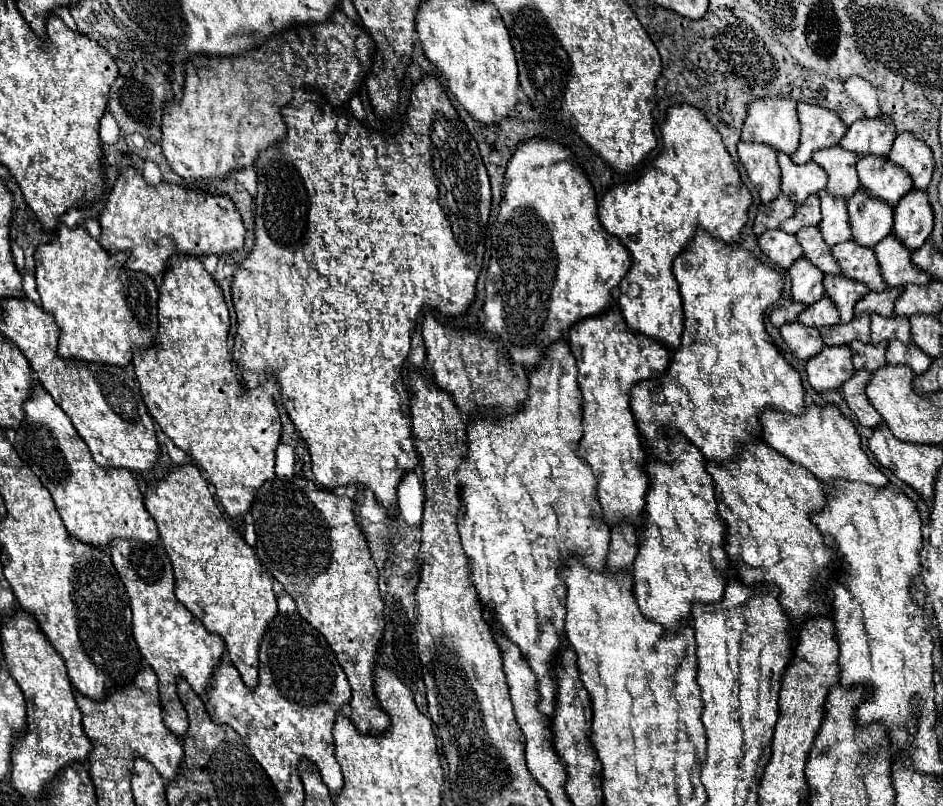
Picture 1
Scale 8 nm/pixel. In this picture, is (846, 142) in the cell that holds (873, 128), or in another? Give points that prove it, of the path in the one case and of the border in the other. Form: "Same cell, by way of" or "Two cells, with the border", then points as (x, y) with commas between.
Same cell, by way of (863, 136), (852, 143)

